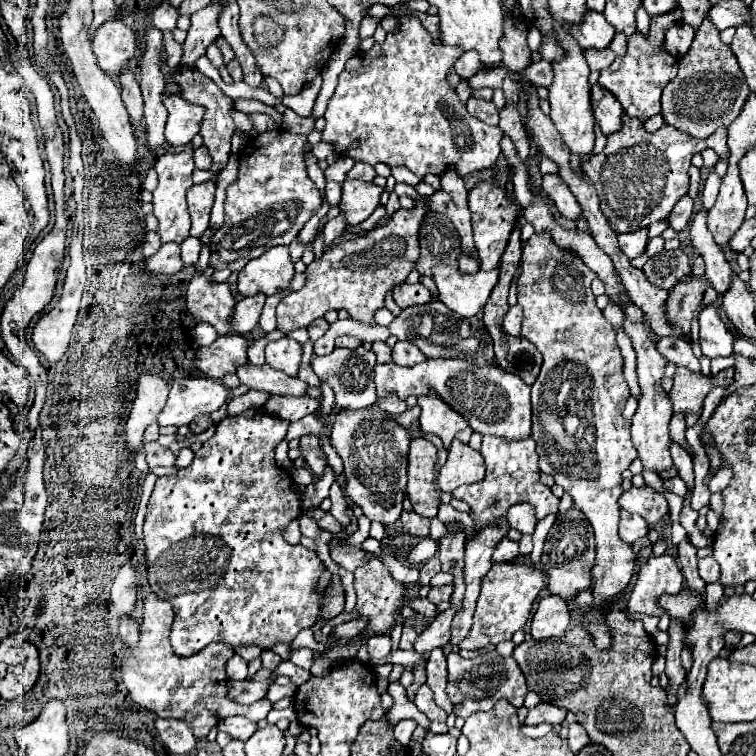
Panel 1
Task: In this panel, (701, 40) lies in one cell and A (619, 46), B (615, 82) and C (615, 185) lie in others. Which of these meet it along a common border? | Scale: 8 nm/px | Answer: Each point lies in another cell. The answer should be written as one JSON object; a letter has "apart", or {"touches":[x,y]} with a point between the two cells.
{"A":"apart","B":{"touches":[667,83]},"C":{"touches":[692,135]}}

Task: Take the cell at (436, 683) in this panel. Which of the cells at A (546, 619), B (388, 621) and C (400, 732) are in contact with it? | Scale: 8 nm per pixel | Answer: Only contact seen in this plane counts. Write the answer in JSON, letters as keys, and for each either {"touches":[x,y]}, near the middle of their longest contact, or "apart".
{"A":"apart","B":"apart","C":"apart"}

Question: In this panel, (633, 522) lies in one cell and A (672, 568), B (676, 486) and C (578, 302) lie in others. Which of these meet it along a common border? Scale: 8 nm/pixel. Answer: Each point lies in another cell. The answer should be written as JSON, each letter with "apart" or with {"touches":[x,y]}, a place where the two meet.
{"A":"apart","B":"apart","C":{"touches":[618,528]}}

